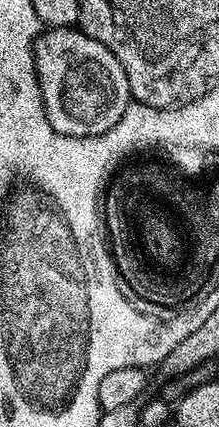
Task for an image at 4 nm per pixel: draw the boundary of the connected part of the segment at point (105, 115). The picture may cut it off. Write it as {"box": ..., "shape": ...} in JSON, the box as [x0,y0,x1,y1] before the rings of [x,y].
{"box":[33,26,131,138],"shape":[[[54,26],[42,29],[33,44],[33,63],[37,69],[37,79],[47,120],[51,128],[55,128],[55,132],[63,136],[94,138],[105,134],[119,121],[131,101],[127,76],[119,60],[115,60],[112,52],[103,44],[99,44],[99,40],[87,36],[79,28]]]}

